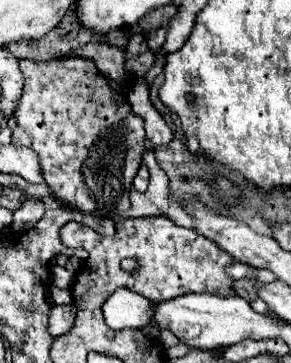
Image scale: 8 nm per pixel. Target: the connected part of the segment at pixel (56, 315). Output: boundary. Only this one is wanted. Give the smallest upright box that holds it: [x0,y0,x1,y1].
[49,304,75,336]

